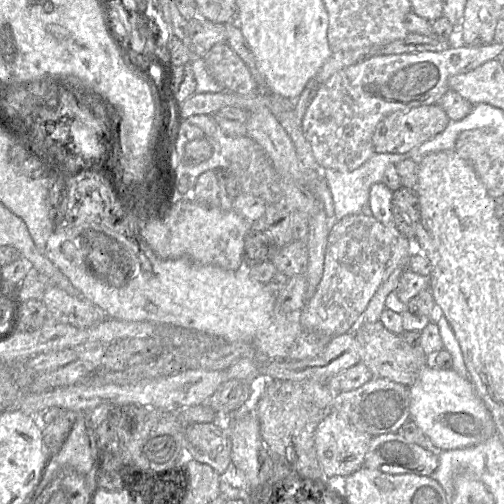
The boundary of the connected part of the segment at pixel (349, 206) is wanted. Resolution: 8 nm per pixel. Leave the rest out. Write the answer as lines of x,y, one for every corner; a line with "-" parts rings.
407,152
401,154
374,153
364,164
350,172
340,172
333,169
321,169
322,176
332,194
335,220
347,215
365,214
372,216
369,209
370,188
375,183
382,183
384,172
389,164
397,164
407,158

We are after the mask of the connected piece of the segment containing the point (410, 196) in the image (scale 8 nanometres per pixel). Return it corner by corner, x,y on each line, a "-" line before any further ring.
402,186
394,191
391,212
396,229
413,241
420,221
420,203
415,190

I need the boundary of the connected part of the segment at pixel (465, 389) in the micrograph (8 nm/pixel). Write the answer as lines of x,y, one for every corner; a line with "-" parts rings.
430,358
430,363
421,369
417,379
415,380
413,385
409,387
409,399
410,399
410,404
409,404
410,419
412,419
418,425
418,427
423,431
423,433
430,439
432,445
436,450
439,451
453,450
453,449
474,446
486,441
496,432
495,424
491,417
491,414
486,408
486,406
484,405
483,401
476,394
473,384
471,383
469,378
461,377
457,372
455,372
452,369
436,368
431,364
431,358

